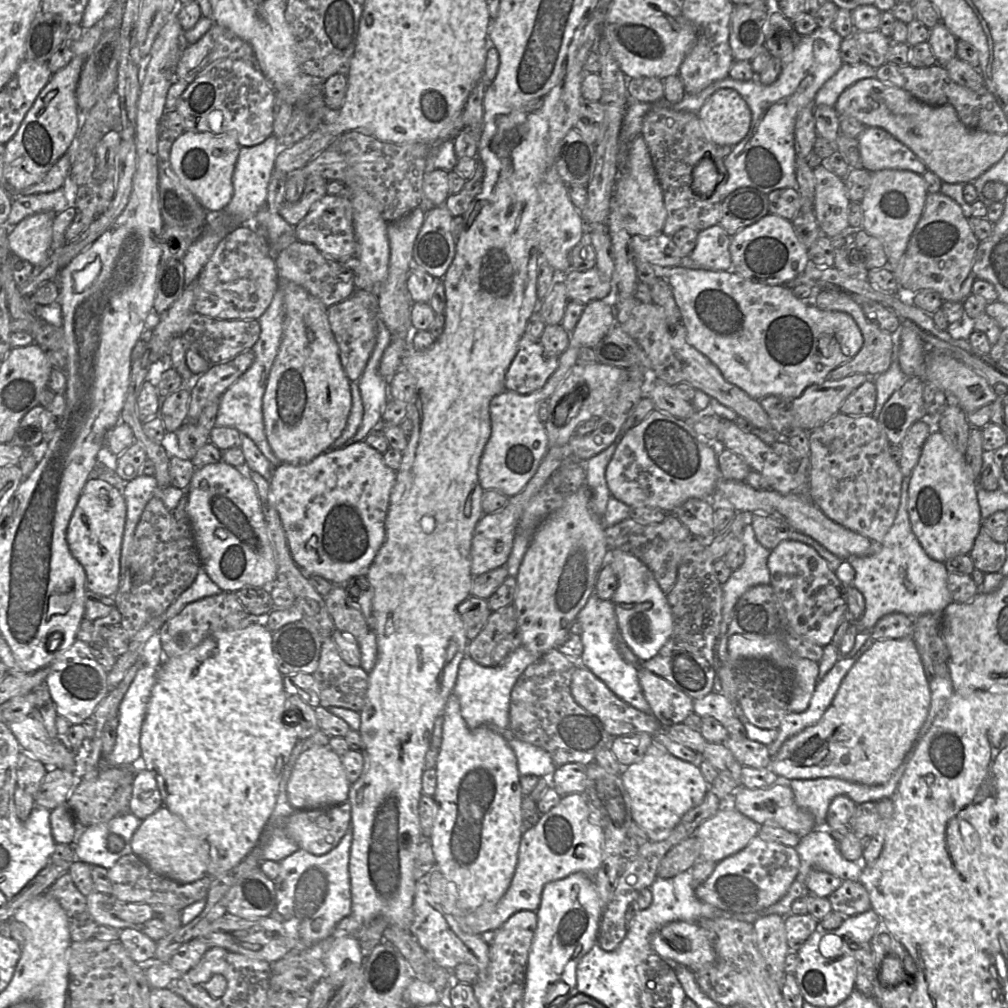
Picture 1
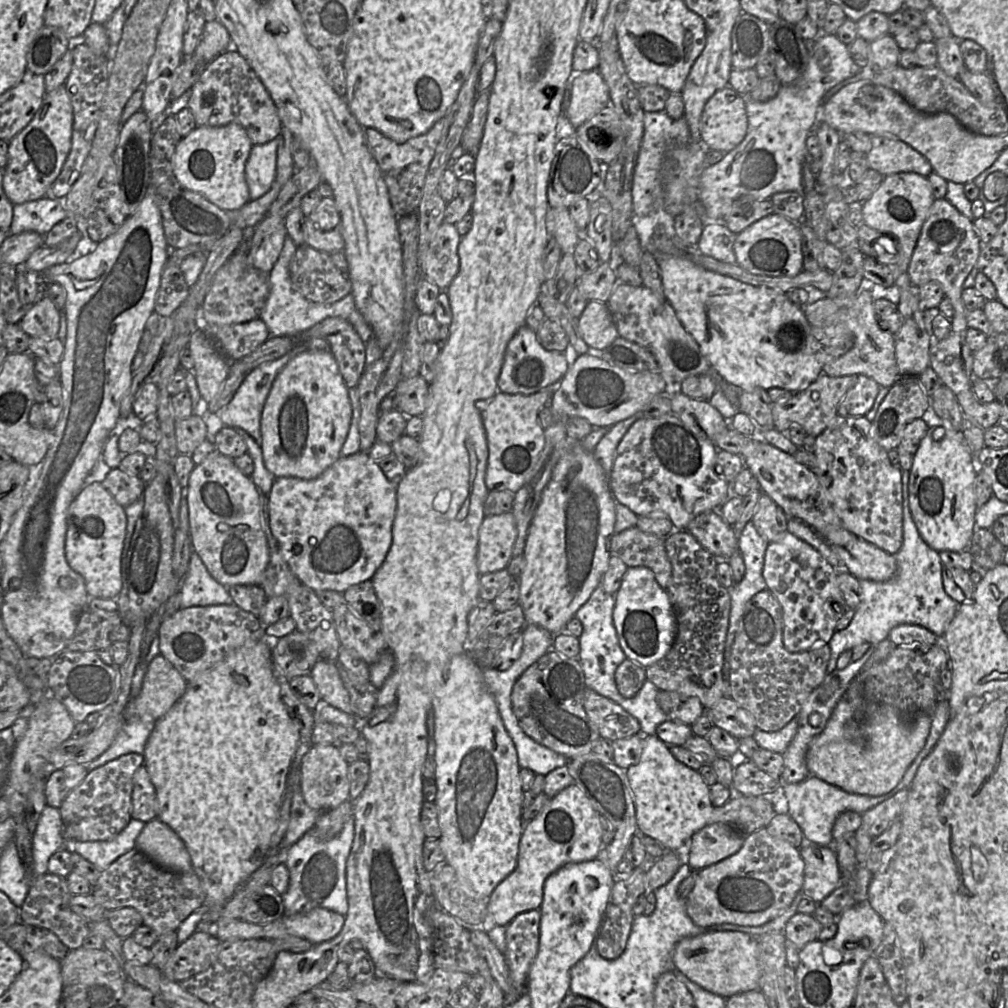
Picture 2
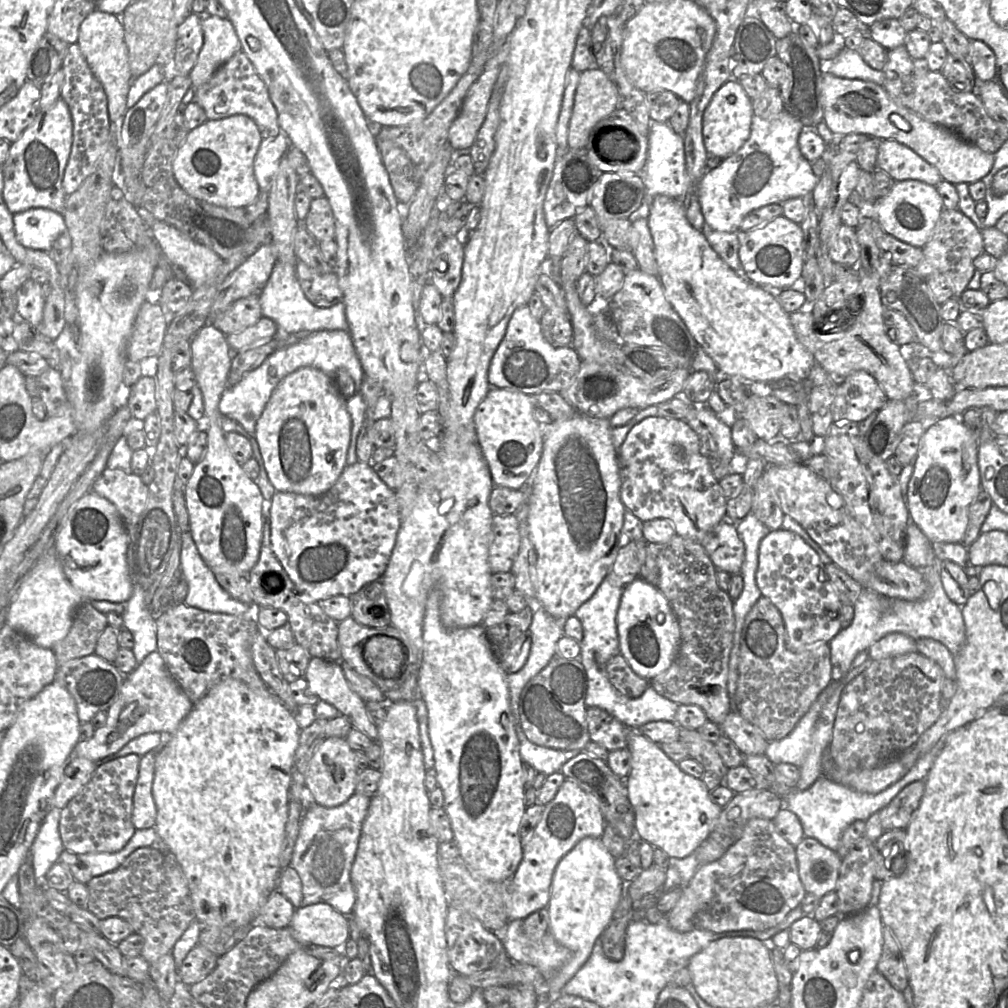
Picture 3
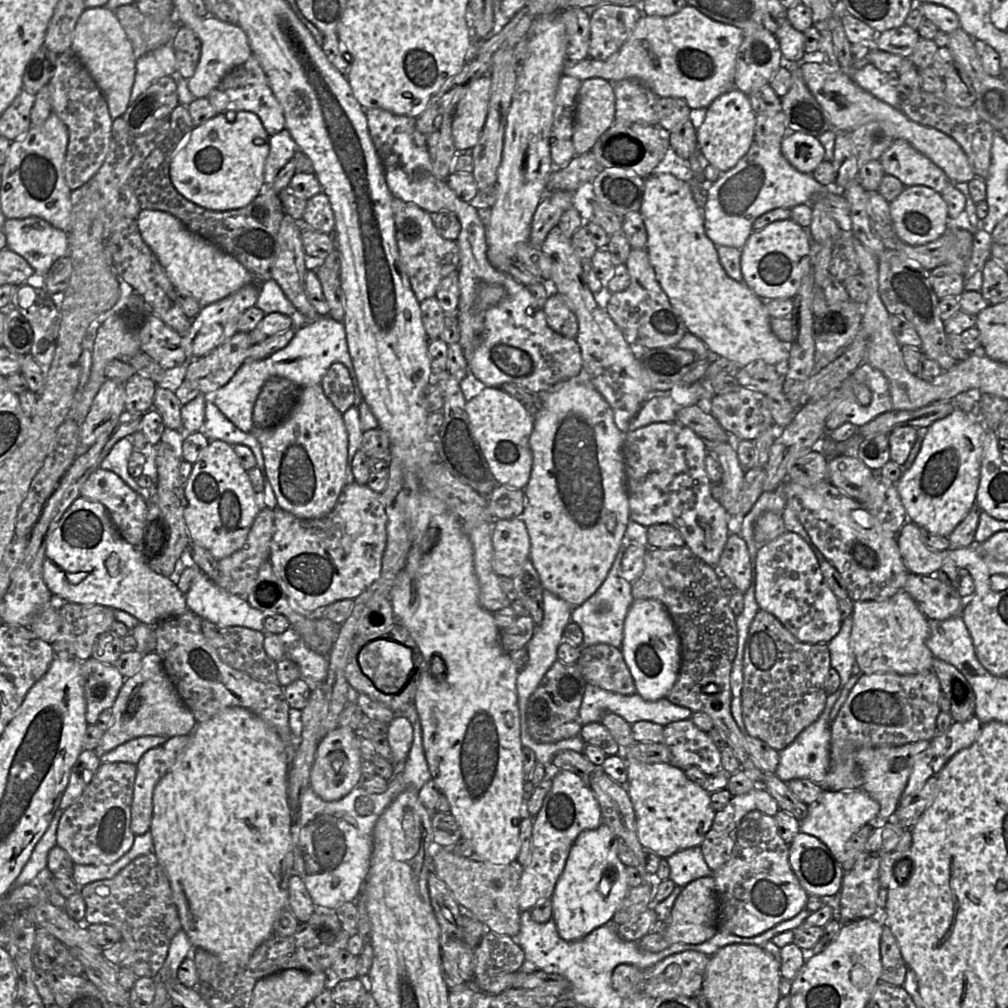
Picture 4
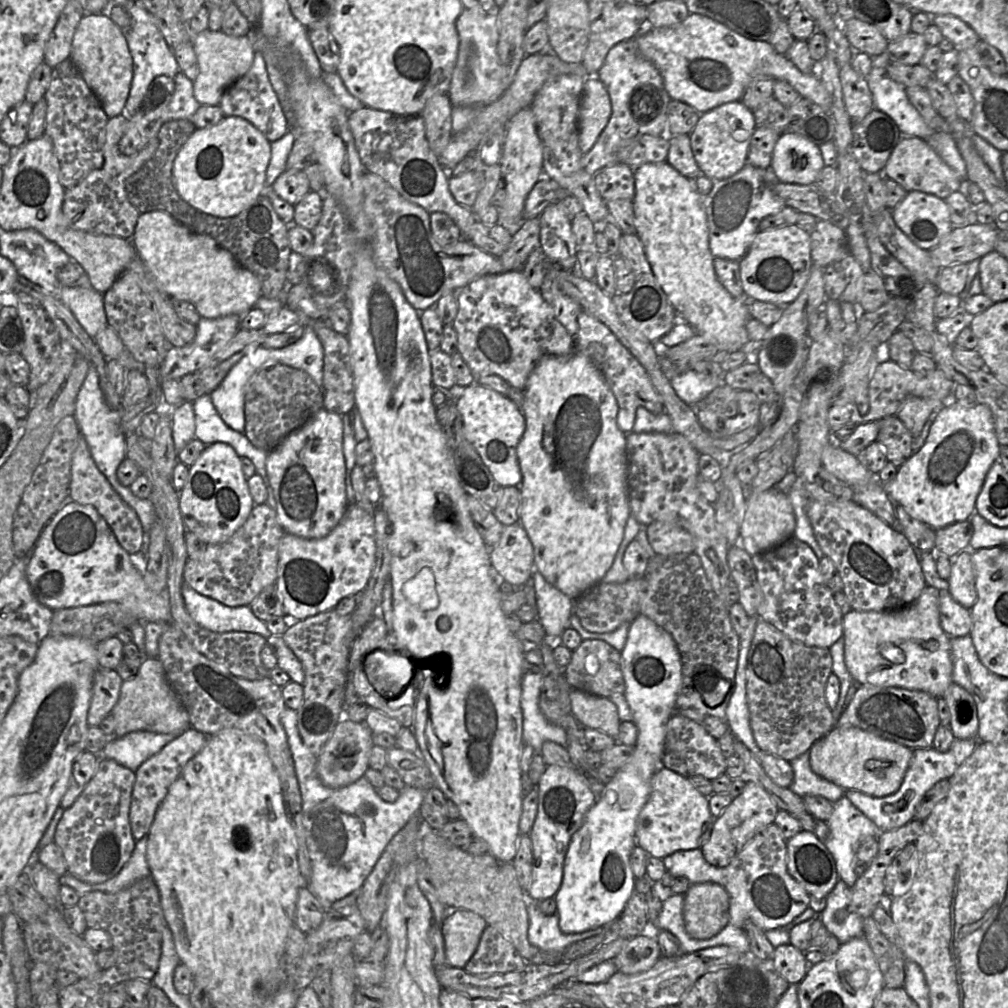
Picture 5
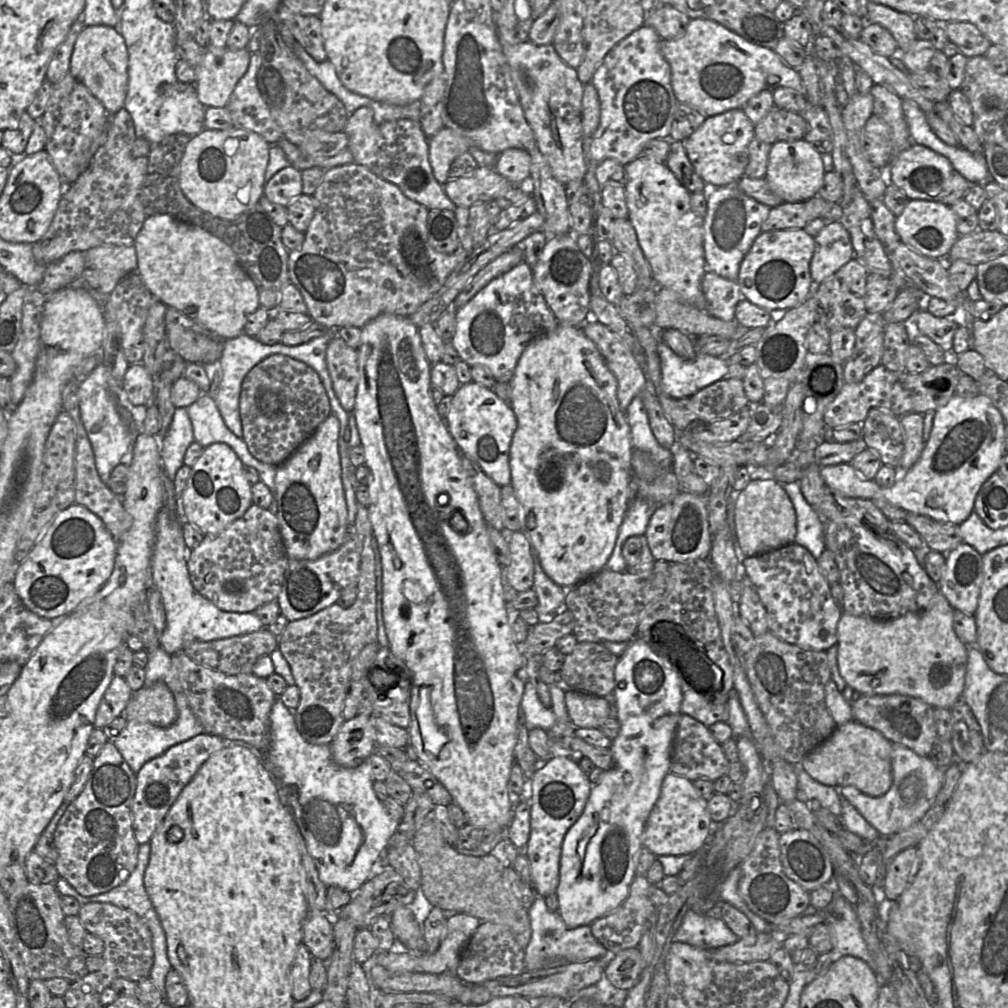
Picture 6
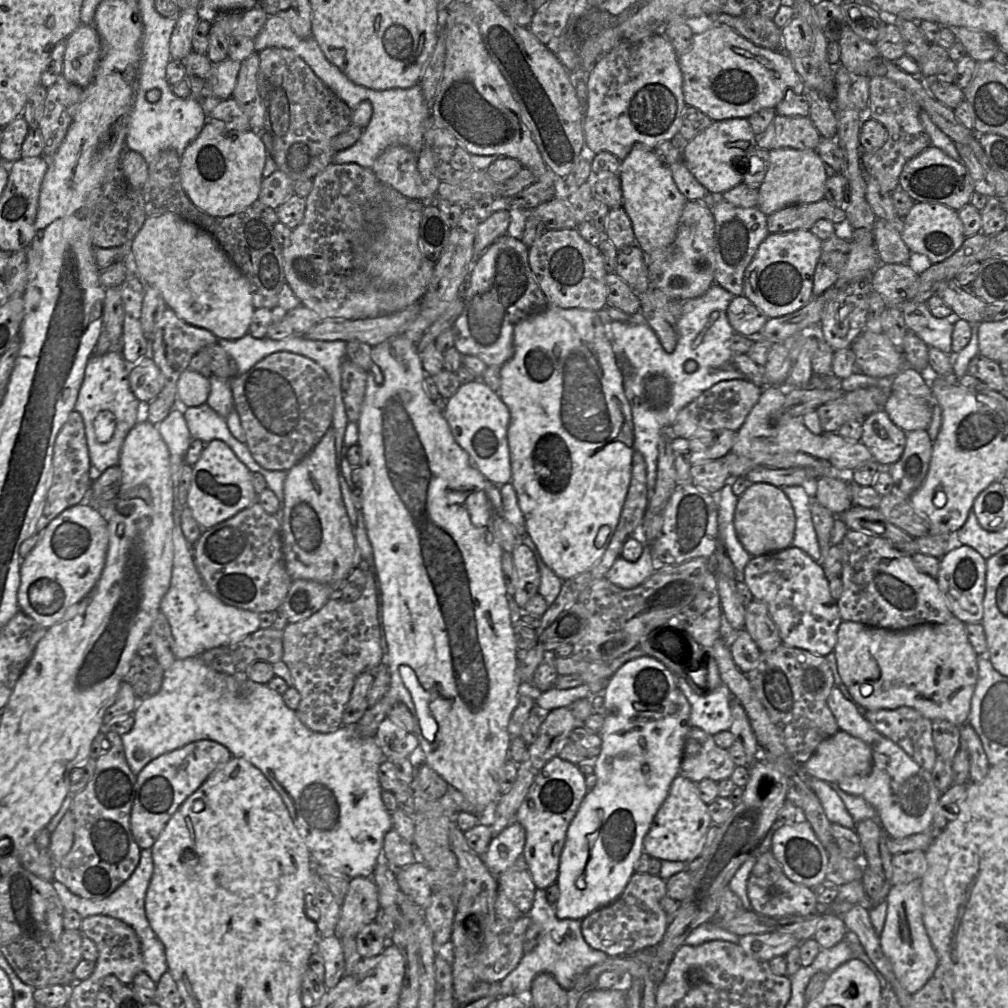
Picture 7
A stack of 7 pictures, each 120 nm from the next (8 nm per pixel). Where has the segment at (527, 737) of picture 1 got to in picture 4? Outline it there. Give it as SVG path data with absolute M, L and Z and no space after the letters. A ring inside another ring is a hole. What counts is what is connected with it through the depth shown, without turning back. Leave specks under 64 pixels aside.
M556 660L545 673L539 685L528 699L526 718L531 738L539 743L556 743L564 739L577 737L582 729L580 707L585 693L586 682L576 663L565 664Z

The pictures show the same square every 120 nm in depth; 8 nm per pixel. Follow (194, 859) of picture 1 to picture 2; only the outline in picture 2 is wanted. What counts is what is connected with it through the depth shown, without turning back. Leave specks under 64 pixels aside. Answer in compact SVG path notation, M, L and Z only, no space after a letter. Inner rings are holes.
M159 818L145 823L136 848L156 865L179 873L192 872L190 854L183 840Z

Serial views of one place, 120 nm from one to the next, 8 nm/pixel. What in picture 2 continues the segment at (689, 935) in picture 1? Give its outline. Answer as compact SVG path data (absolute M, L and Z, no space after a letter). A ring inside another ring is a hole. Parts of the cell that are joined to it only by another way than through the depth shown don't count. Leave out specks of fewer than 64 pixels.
M709 931L680 940L673 953L674 967L703 989L729 998L735 994L761 990L761 967L755 936L739 931Z

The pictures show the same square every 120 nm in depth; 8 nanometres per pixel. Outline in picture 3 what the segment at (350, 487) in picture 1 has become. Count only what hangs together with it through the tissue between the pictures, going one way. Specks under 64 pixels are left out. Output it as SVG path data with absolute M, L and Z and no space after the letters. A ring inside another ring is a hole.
M372 463L346 465L335 484L317 496L276 491L268 503L271 546L293 582L298 598L315 603L335 595L351 596L364 585L381 580L393 551L401 519L395 491L376 474Z

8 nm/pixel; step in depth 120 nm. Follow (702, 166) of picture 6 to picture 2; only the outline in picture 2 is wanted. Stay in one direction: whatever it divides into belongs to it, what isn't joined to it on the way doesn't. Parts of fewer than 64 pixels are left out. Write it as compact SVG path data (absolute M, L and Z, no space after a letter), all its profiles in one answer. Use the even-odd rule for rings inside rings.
M731 86L716 91L706 102L700 121L701 141L708 150L730 152L739 145L746 136L748 115L743 95Z

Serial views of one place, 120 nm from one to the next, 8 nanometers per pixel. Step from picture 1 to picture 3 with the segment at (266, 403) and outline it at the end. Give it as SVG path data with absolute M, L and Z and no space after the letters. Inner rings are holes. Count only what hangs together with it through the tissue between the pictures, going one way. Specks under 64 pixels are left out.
M313 367L299 368L283 378L272 392L256 423L254 437L276 491L321 495L335 484L346 466L351 439L351 417L346 408L346 398L340 394L331 376Z

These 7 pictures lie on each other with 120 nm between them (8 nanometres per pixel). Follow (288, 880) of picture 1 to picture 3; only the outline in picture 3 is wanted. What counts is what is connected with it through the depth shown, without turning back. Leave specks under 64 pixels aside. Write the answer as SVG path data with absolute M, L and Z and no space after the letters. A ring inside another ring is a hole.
M355 793L343 804L327 808L312 803L303 814L300 830L293 848L289 867L298 873L302 882L302 906L326 903L345 916L350 916L356 902L356 892L351 881L351 869L359 845L363 822L367 816L371 797Z

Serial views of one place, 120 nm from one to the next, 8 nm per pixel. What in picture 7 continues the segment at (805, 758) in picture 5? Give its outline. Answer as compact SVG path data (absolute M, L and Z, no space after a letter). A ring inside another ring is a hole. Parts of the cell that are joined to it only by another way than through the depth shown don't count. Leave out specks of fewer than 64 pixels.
M809 778L809 786L818 797L828 821L843 827L855 829L856 823L847 811L843 801L829 783Z

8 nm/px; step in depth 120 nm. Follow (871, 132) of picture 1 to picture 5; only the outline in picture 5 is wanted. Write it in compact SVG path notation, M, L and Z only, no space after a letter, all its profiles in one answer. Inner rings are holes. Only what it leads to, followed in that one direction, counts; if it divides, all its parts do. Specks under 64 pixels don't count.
M902 136L883 168L883 176L896 181L907 192L919 190L942 199L958 191L963 180L926 140L916 136Z

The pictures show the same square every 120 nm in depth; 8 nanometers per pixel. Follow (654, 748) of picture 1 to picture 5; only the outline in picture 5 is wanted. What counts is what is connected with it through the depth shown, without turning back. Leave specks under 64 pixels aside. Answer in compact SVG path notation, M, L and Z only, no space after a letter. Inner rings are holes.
M571 690L570 702L572 714L583 728L604 732L617 743L621 720L617 707L608 697ZM662 767L653 775L649 798L637 817L636 844L660 859L676 851L699 849L710 838L714 819L709 797L702 795L689 778Z

